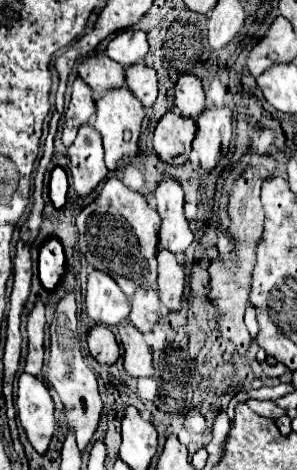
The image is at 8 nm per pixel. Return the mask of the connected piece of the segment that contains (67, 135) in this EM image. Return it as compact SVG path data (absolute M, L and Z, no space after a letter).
M76 79L72 87L72 99L64 115L64 131L62 131L62 143L70 147L76 139L76 133L82 125L86 125L96 111L94 99L92 99L92 89L84 85L84 81Z

